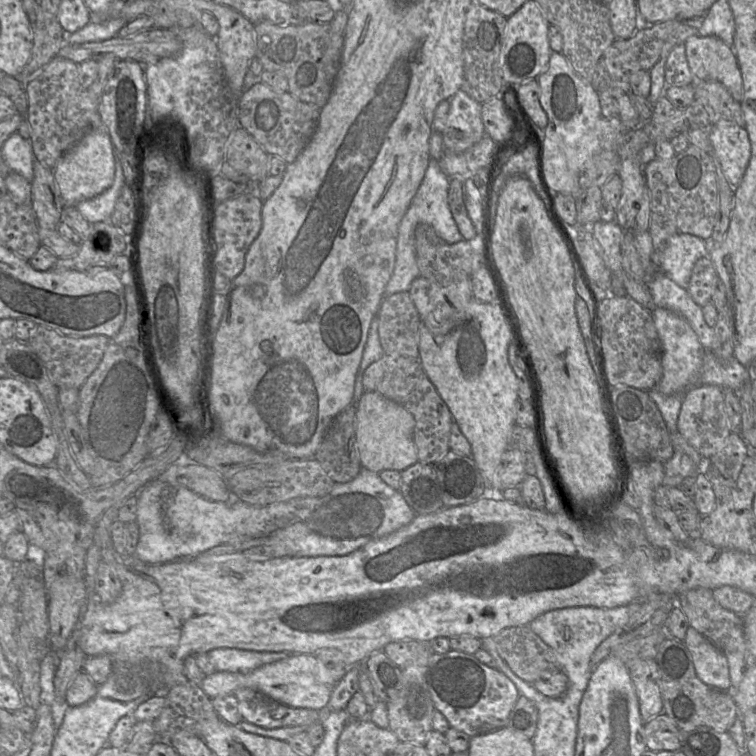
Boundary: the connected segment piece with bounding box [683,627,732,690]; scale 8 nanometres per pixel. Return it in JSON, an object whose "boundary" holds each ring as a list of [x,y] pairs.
{"boundary":[[[693,627],[688,628],[683,641],[691,653],[697,676],[707,685],[728,690],[732,682],[726,656]]]}

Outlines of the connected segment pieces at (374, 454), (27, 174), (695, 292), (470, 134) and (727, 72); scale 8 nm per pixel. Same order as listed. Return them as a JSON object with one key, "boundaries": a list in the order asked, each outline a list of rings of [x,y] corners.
{"boundaries":[[[[365,391],[356,405],[355,443],[362,468],[380,473],[384,470],[403,471],[418,462],[414,442],[415,420],[412,414],[400,404],[377,392]]],[[[18,133],[12,134],[1,148],[1,158],[9,169],[32,182],[35,157],[29,139],[24,139]]],[[[708,256],[702,257],[693,267],[688,293],[699,306],[705,306],[711,300],[718,279],[711,259]]],[[[460,89],[449,99],[450,110],[441,132],[445,150],[462,153],[486,135],[481,103]]],[[[694,35],[684,43],[686,58],[696,81],[713,80],[724,85],[733,98],[741,101],[743,79],[732,47],[715,36]]]]}

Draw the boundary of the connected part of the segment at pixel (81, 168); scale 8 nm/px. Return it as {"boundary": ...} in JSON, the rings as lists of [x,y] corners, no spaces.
{"boundary":[[[101,123],[86,133],[73,147],[67,150],[53,167],[64,208],[93,198],[106,191],[115,175],[114,148],[107,128]]]}

